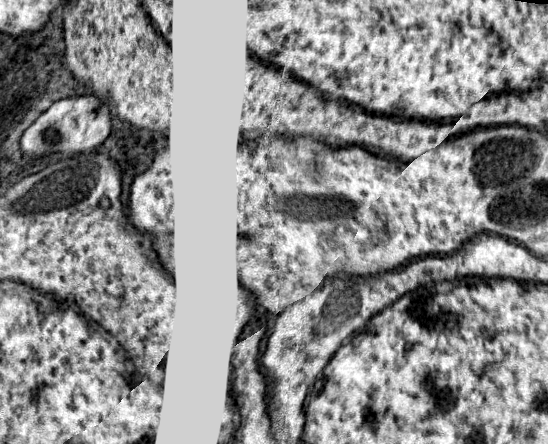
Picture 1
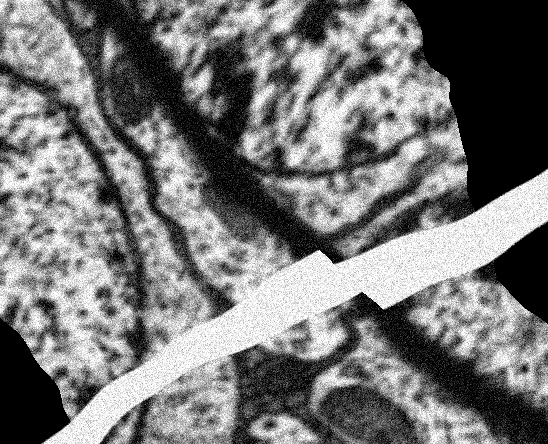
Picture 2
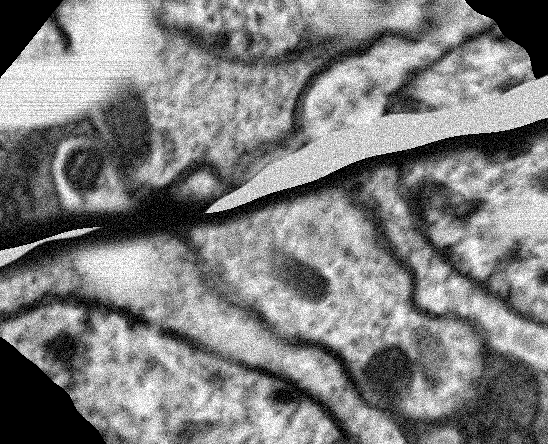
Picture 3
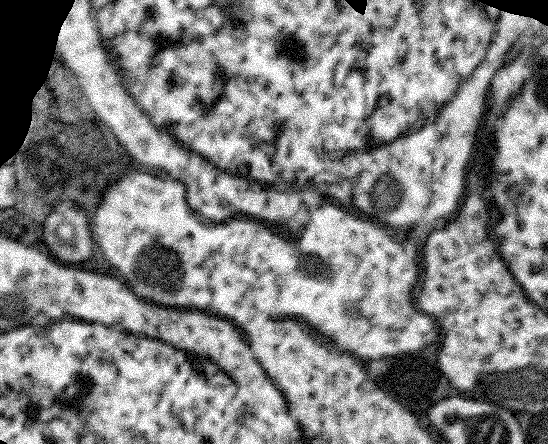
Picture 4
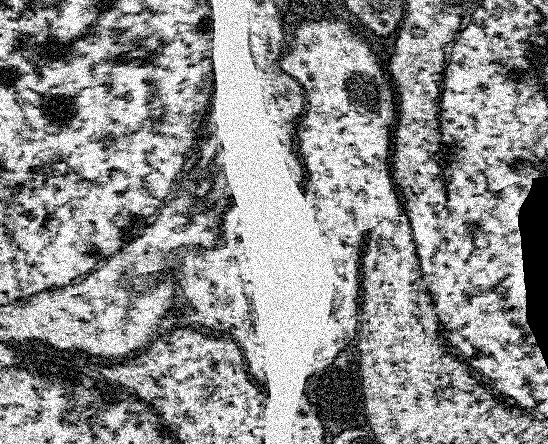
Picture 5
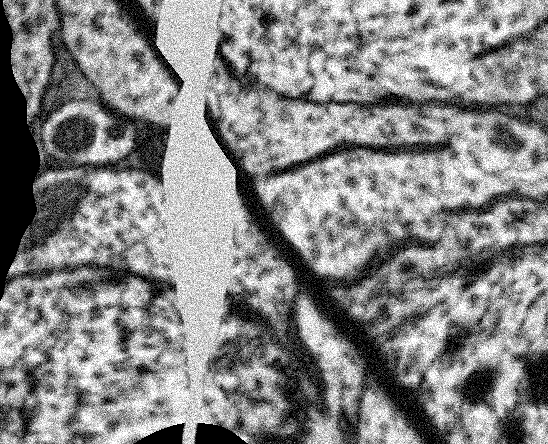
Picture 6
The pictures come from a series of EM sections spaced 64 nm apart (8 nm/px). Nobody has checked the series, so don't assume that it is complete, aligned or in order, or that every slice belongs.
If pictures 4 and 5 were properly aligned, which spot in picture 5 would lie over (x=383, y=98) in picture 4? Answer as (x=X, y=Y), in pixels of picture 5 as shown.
(x=89, y=218)

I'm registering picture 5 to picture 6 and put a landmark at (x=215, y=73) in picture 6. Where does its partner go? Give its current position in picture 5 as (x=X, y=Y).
(x=448, y=365)

